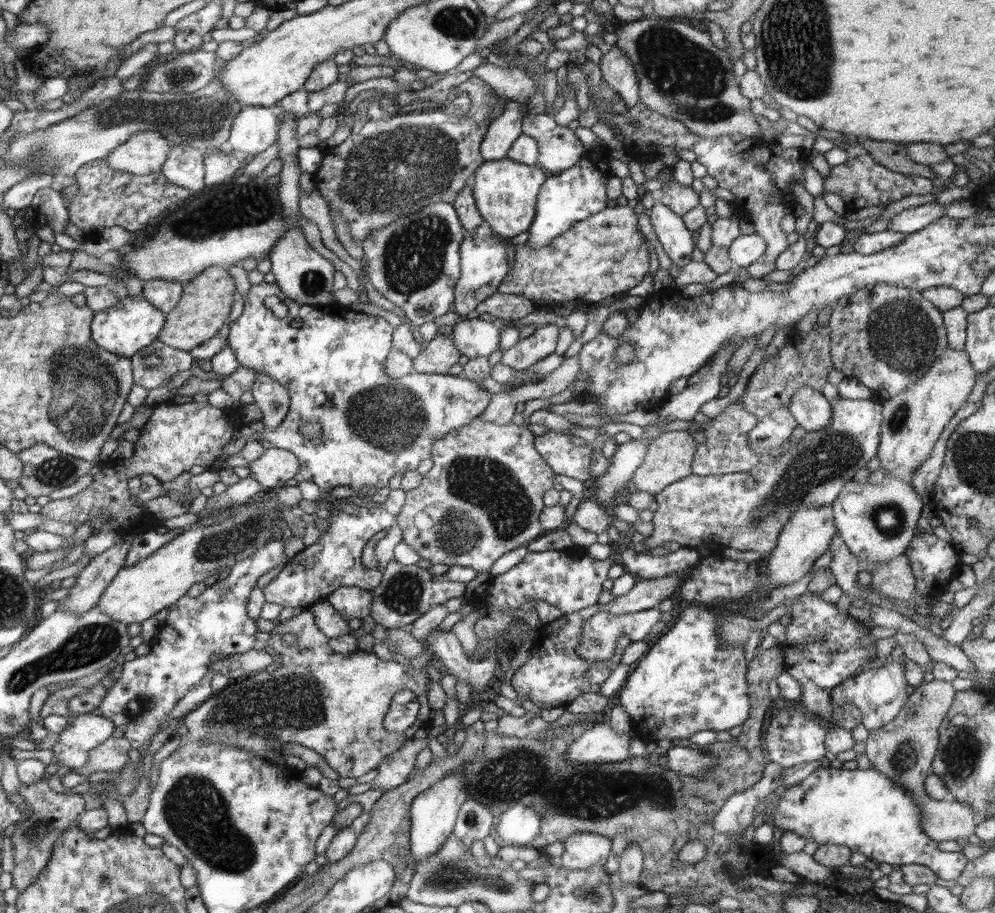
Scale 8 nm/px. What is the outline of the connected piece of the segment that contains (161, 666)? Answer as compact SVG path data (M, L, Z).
M274 539L252 557L234 564L228 577L216 579L198 597L186 594L177 600L169 607L170 612L157 637L149 643L150 652L124 662L122 675L107 692L96 712L112 720L130 744L140 751L145 742L161 730L161 724L169 718L177 703L217 666L210 660L212 654L231 657L234 653L252 650L258 628L248 613L248 596L262 574L274 567L282 569L288 562L284 544Z

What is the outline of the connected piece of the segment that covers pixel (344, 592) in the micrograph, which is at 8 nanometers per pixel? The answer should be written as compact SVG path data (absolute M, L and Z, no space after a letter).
M341 586L331 592L327 599L346 621L355 618L361 621L370 616L373 593L359 586Z

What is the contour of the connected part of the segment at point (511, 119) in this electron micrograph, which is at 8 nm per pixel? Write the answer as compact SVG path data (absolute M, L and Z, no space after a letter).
M508 101L502 114L488 125L482 140L480 153L484 161L504 160L510 148L523 133L522 123L526 114L526 104Z

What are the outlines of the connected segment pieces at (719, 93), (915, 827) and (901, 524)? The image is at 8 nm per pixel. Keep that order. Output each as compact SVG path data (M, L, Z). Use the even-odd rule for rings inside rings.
M653 15L635 22L625 22L614 33L618 36L614 46L618 47L634 65L640 87L639 101L641 100L646 107L666 118L679 120L690 132L704 139L742 134L748 140L762 135L755 114L750 111L751 100L740 92L739 78L733 73L733 62L730 61L726 50L714 46L707 31L692 28L685 20L675 21Z
M870 766L868 770L843 770L842 768L818 768L802 782L790 786L777 801L771 817L765 821L780 830L790 830L806 841L821 844L841 844L851 852L857 850L867 858L886 864L922 864L930 867L942 880L956 880L969 861L964 855L937 849L939 842L926 836L921 829L921 812L911 794L901 786L888 780L886 775Z
M885 479L878 485L869 482L859 484L850 480L830 506L837 533L859 562L868 563L864 569L872 569L876 563L886 563L904 554L914 539L923 509L922 500L914 486L900 479Z

